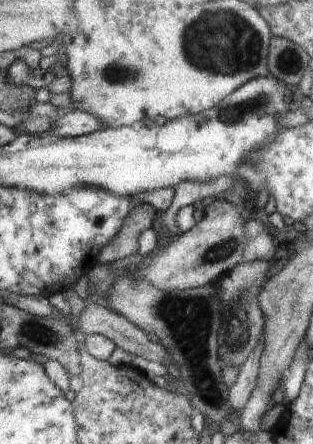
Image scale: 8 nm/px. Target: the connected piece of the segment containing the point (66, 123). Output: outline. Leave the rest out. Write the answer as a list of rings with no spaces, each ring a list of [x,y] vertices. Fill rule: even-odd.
[[[79,110],[65,111],[56,122],[53,123],[52,132],[59,137],[77,137],[93,133],[99,128],[103,128],[93,114]]]

